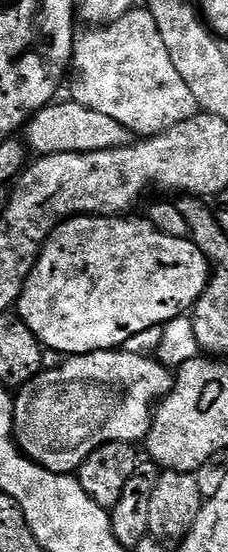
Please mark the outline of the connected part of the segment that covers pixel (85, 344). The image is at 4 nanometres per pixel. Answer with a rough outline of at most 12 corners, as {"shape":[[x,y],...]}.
{"shape":[[145,216],[50,234],[16,313],[62,355],[189,314],[212,266]]}

